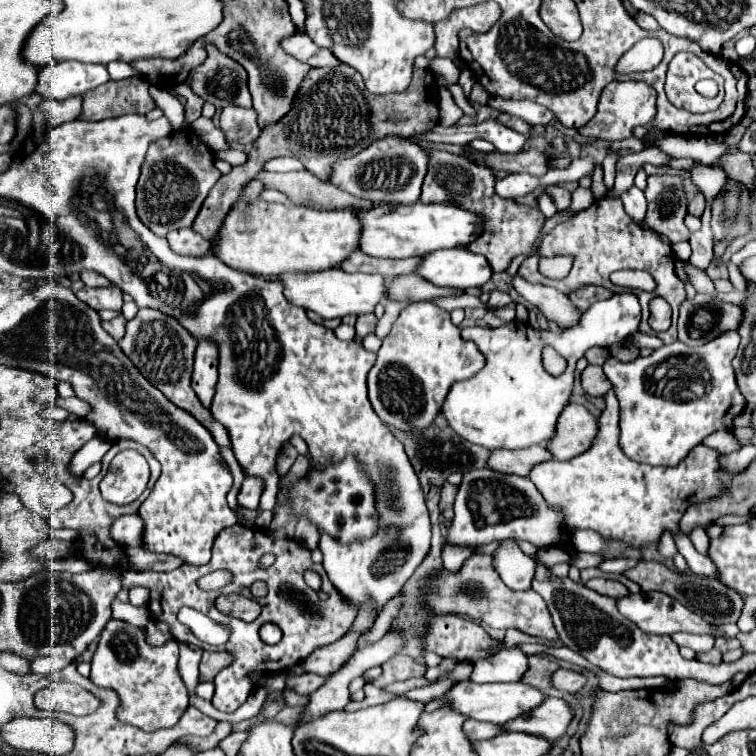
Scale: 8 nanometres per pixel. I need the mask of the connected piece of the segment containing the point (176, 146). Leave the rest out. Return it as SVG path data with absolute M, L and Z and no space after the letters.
M191 129L189 135L185 131L175 131L163 139L157 139L149 145L141 167L137 183L137 215L155 235L161 237L165 237L171 229L191 227L205 197L219 177L221 173L215 167L213 151Z

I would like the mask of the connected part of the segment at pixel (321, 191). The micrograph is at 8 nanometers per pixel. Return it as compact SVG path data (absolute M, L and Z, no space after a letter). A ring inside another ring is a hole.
M261 171L257 179L271 189L277 189L285 195L289 195L291 201L303 203L303 201L313 201L315 209L345 209L347 205L351 207L369 207L373 203L361 201L349 193L343 193L335 185L327 181L319 181L313 173L309 171L299 171L299 173L269 173Z

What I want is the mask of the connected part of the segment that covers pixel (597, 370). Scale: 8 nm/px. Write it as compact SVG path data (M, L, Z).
M587 365L585 371L581 373L581 387L587 395L593 395L593 397L601 397L609 387L609 379L607 375L603 373L601 367L595 367L595 365Z

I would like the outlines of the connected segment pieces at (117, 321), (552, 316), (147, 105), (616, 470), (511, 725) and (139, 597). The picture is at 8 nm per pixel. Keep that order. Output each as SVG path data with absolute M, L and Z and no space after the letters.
M119 315L119 317L111 319L111 321L103 321L103 329L107 329L107 331L115 337L115 341L123 339L123 335L125 335L125 325L127 325L127 321L125 321L123 315Z
M519 273L513 277L515 291L529 301L533 307L537 307L549 321L555 321L559 325L577 325L581 313L569 303L567 295L545 285L535 285L525 281Z
M131 77L123 81L107 81L105 85L83 95L81 121L103 121L127 113L145 115L151 111L153 99L147 93L149 81L145 77Z
M613 387L603 395L605 409L597 419L597 435L593 445L569 459L569 461L543 461L531 469L531 481L543 495L551 509L561 509L563 525L569 533L577 529L593 529L609 539L621 539L633 547L657 541L665 529L675 537L679 553L685 557L691 573L715 577L713 563L705 555L699 555L687 535L679 531L679 519L693 503L707 501L719 491L727 489L733 473L719 471L719 453L709 447L697 445L693 453L677 467L653 467L631 461L619 449L617 425L619 425L619 401Z
M545 699L527 715L515 717L513 721L505 723L503 731L519 731L555 741L565 733L571 717L571 709L563 699Z
M133 585L129 589L129 601L131 601L131 605L147 607L147 603L149 603L149 589L143 587L143 585Z

